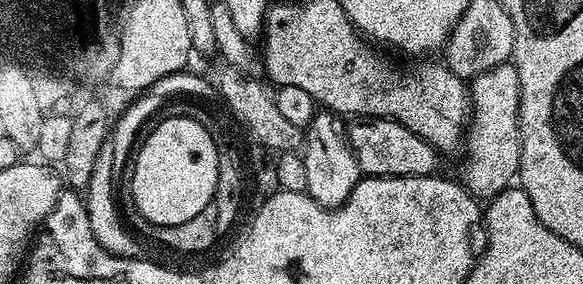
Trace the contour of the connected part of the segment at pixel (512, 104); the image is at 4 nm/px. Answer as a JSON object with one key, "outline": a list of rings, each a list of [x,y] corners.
{"outline":[[[511,62],[498,65],[486,73],[476,76],[470,83],[472,96],[472,113],[466,132],[466,151],[468,147],[468,164],[458,174],[459,182],[471,195],[481,200],[491,200],[492,196],[504,190],[517,178],[520,169],[520,140],[518,138],[518,120],[520,118],[520,82],[518,73]]]}

